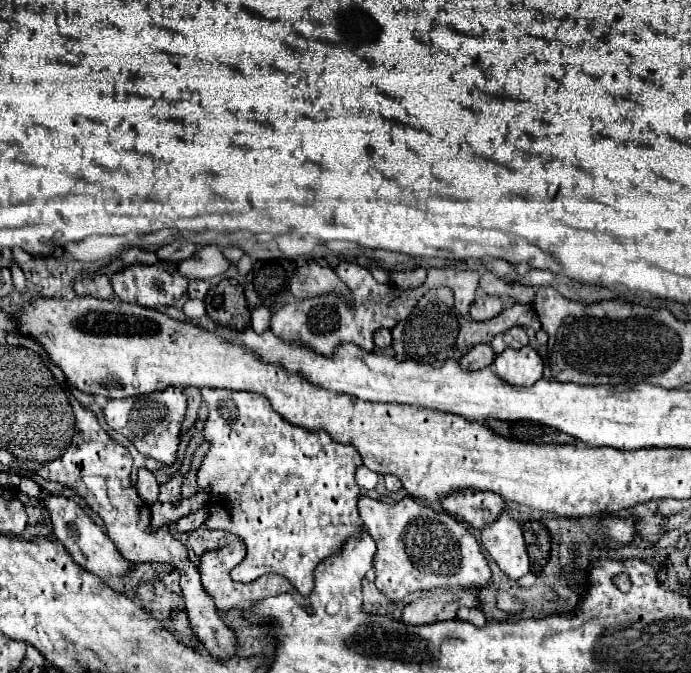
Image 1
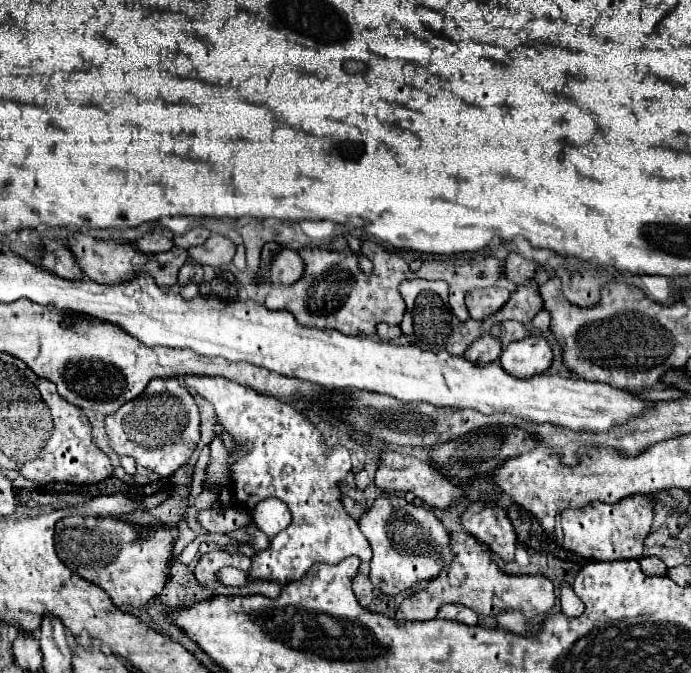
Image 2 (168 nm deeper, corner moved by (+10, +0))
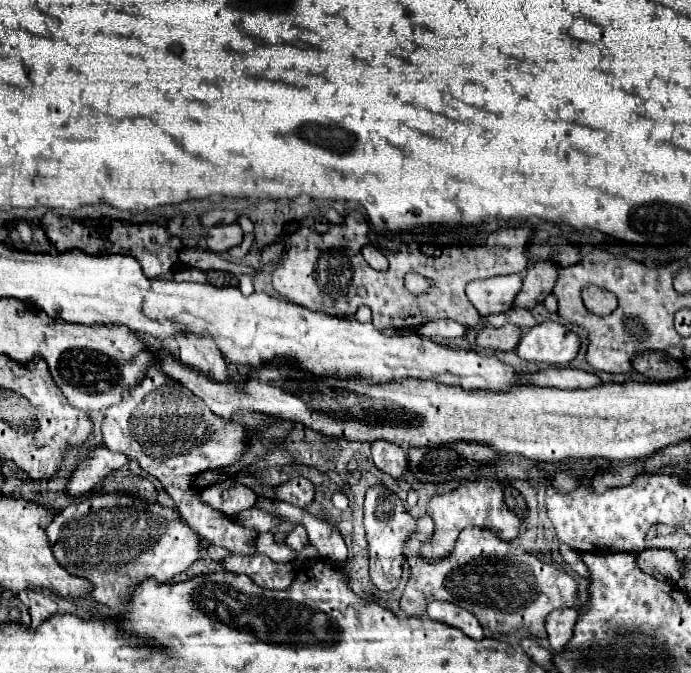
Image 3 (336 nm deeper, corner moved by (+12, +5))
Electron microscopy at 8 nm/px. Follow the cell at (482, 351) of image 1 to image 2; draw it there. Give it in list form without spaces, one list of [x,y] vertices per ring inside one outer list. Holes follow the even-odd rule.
[[[486,333],[484,337],[480,337],[478,341],[474,341],[466,351],[464,357],[468,361],[472,361],[474,365],[488,365],[492,361],[498,359],[498,353],[502,351],[502,343],[494,337],[490,337],[490,333]]]

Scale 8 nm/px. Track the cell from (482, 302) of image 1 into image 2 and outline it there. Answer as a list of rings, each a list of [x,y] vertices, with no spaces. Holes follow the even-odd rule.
[[[488,287],[488,289],[474,289],[466,295],[466,307],[472,319],[484,319],[496,313],[504,301],[510,297],[510,291],[502,287]]]

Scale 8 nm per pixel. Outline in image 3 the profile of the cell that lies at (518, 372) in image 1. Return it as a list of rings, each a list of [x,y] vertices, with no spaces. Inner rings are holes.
[[[546,320],[534,328],[530,328],[518,348],[516,354],[524,360],[544,362],[544,364],[568,364],[578,356],[580,338],[570,332],[564,324]]]

